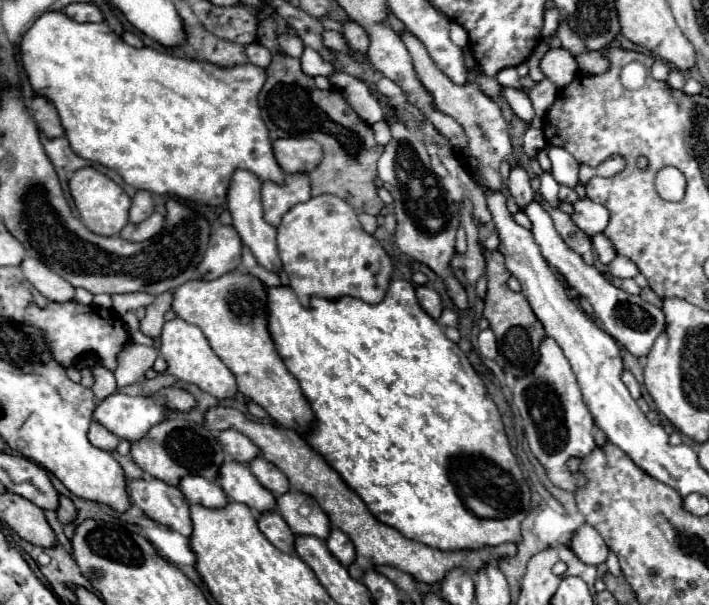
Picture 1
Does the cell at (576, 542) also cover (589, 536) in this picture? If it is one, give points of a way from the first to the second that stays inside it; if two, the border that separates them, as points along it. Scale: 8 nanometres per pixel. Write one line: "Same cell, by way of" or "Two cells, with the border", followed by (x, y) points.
Same cell, by way of (582, 539)

